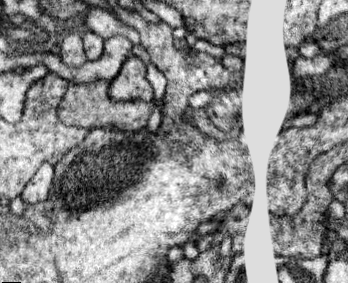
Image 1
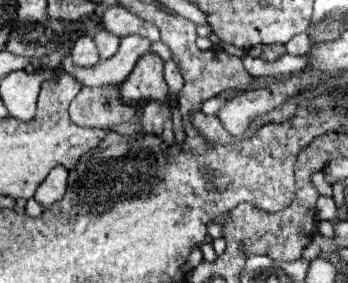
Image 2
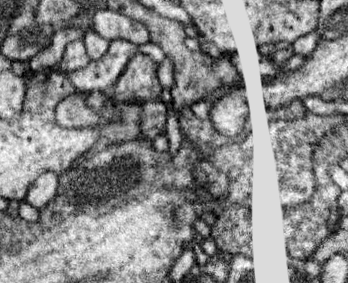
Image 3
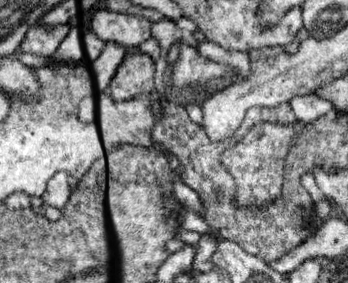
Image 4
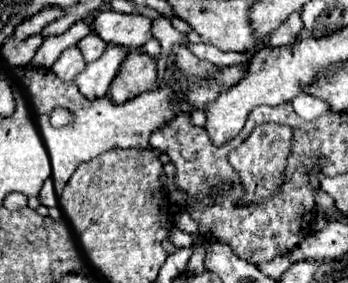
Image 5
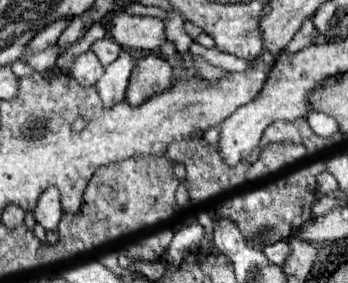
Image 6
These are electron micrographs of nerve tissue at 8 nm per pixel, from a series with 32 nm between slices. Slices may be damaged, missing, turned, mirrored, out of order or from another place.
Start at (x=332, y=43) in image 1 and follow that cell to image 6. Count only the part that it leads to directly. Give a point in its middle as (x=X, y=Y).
(x=344, y=15)

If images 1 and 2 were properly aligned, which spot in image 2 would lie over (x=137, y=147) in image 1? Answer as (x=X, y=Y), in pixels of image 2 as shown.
(x=154, y=149)

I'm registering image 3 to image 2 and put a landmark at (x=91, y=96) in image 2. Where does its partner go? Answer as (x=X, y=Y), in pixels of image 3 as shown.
(x=80, y=98)

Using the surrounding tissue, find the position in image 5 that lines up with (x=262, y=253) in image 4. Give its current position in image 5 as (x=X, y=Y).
(x=254, y=256)

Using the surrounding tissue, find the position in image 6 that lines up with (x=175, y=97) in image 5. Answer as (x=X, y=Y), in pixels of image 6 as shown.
(x=190, y=105)

